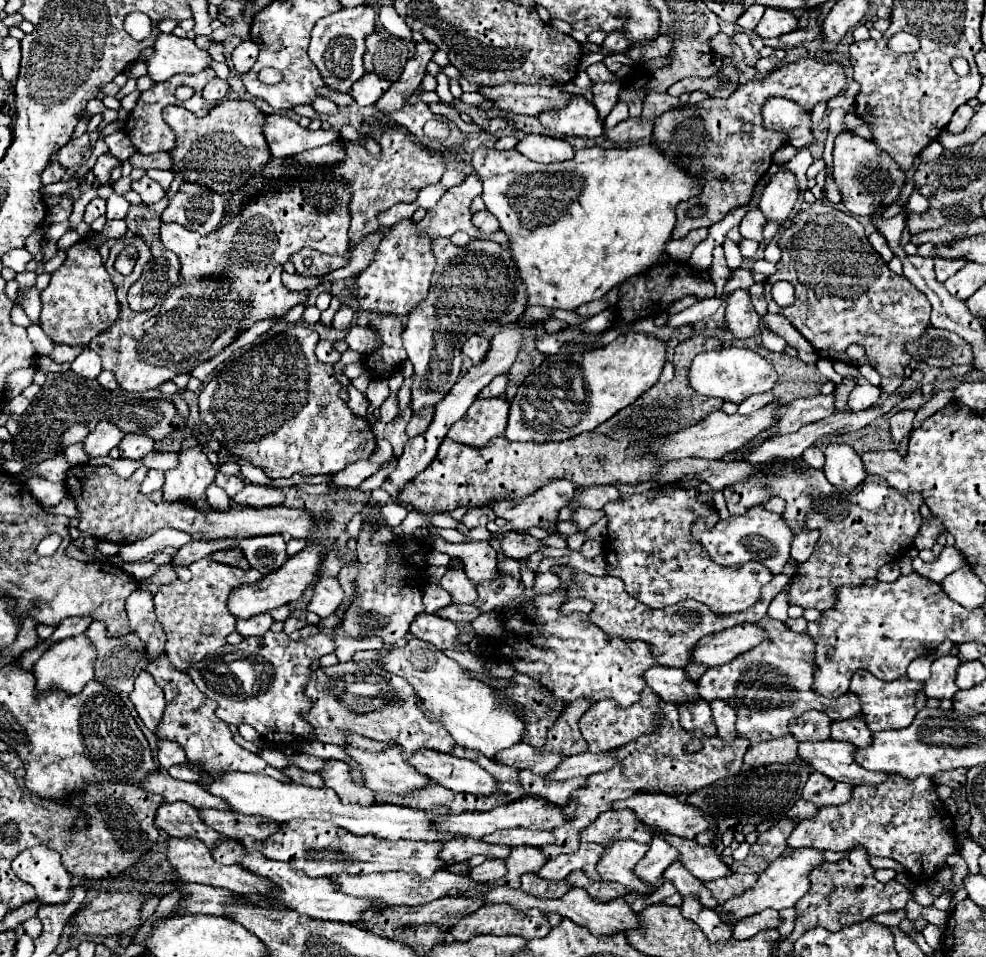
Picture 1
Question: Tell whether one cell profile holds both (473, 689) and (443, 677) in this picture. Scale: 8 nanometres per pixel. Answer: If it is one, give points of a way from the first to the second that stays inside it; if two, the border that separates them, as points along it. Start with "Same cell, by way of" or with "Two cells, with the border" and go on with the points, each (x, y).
Same cell, by way of (456, 691)

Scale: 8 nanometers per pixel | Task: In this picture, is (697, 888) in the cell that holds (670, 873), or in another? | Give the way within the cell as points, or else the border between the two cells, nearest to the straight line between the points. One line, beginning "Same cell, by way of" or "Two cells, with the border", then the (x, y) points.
Same cell, by way of (686, 877)

